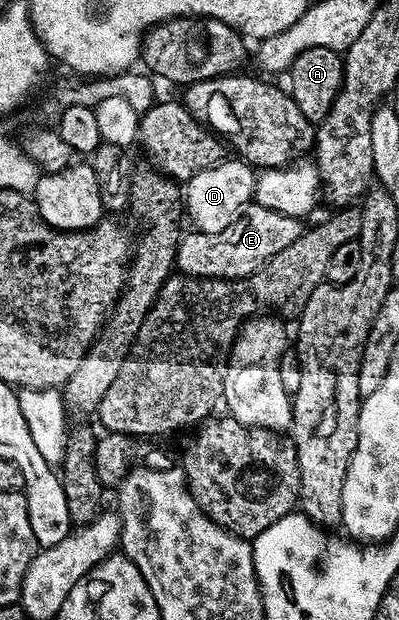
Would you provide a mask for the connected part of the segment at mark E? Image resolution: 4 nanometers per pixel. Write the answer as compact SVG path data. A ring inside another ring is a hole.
M252 204L222 232L185 233L176 245L175 269L189 278L245 278L266 265L282 248L290 248L306 229L305 223L291 214L274 212Z

